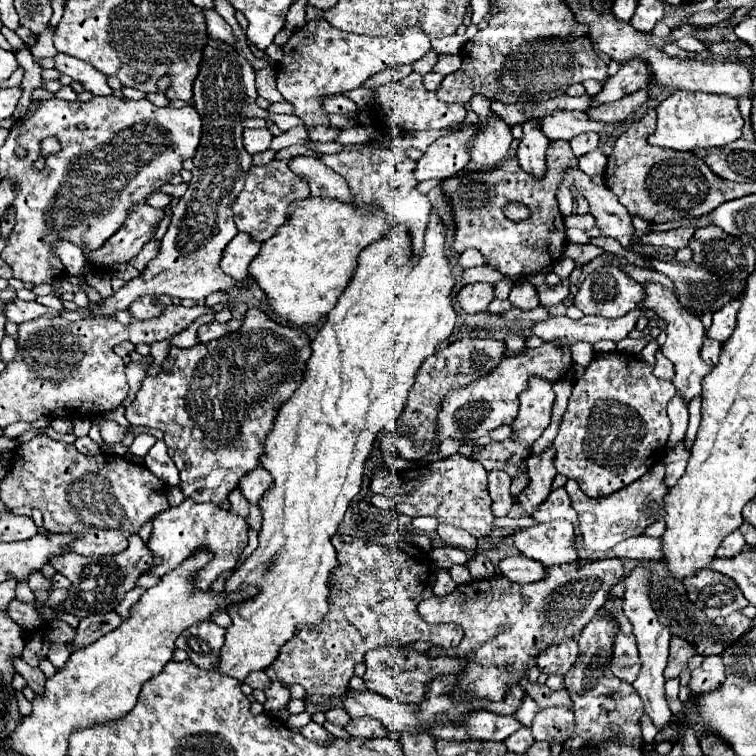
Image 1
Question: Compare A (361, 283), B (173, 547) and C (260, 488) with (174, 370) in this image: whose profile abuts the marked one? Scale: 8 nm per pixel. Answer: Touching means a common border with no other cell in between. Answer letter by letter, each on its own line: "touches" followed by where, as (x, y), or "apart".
A: touches (286, 401)
B: touches (203, 502)
C: touches (245, 475)

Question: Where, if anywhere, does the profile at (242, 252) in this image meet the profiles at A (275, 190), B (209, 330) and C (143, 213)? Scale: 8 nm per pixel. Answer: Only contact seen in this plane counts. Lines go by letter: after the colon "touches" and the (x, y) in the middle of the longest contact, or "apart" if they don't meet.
A: touches (250, 235)
B: apart
C: apart

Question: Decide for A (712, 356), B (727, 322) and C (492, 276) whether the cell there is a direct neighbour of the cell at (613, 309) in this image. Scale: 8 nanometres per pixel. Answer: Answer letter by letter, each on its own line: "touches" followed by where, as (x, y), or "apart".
A: apart
B: apart
C: apart

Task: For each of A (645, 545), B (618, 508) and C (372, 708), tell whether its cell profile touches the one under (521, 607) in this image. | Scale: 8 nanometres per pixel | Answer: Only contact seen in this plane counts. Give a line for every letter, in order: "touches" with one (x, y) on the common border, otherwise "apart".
A: touches (614, 556)
B: touches (599, 556)
C: touches (415, 713)

